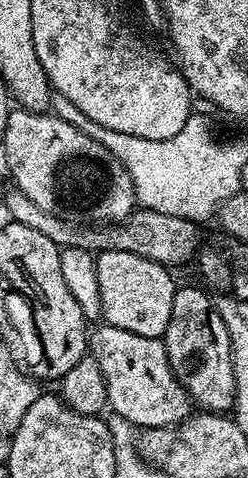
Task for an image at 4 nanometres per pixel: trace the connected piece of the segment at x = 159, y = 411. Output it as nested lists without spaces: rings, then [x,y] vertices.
[[[106,324],[100,325],[99,331],[92,333],[89,338],[90,357],[101,364],[101,372],[105,376],[107,388],[107,405],[112,411],[120,413],[136,428],[152,430],[162,426],[178,427],[192,413],[193,403],[187,397],[185,388],[175,378],[171,371],[171,365],[165,352],[165,344],[162,338],[150,338],[149,336],[137,336],[133,332],[125,332],[125,328],[113,328]]]

